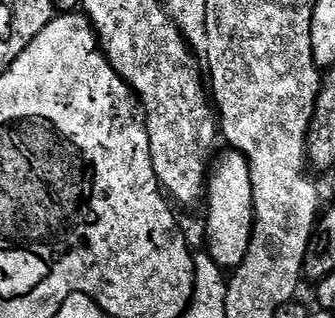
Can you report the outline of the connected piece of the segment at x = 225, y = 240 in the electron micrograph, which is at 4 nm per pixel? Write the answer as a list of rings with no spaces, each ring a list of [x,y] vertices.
[[[222,149],[213,158],[207,177],[209,217],[205,220],[205,236],[209,239],[209,256],[221,270],[238,268],[253,237],[253,186],[251,166],[241,152]]]

